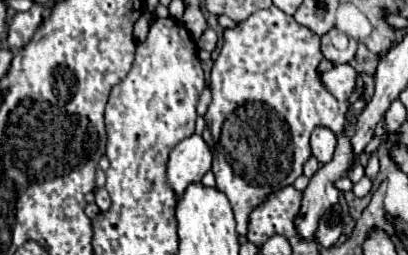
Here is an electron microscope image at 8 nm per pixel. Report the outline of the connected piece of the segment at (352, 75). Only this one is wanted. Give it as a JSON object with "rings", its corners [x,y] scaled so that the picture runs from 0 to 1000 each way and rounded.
{"rings":[[[821,255],[811,278],[797,278],[787,310],[831,396],[850,396],[870,365],[875,278],[860,255]]]}

